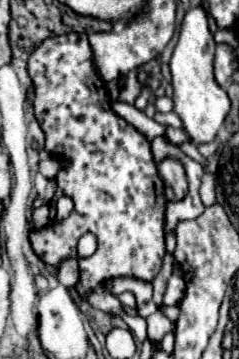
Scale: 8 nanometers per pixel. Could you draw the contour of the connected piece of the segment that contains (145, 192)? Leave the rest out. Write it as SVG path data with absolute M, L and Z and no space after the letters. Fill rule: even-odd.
M65 33L45 39L39 47L33 49L29 57L29 77L35 85L35 117L47 137L45 151L51 157L65 159L65 167L55 177L55 197L49 203L53 225L41 231L31 229L31 245L35 253L45 263L59 265L67 257L77 257L77 241L83 233L93 233L97 237L97 251L89 259L79 261L81 279L77 291L83 299L85 291L115 277L135 277L141 281L153 281L153 277L161 271L161 263L165 257L165 183L163 179L159 179L157 163L153 161L151 153L151 141L111 109L107 83L95 69L89 35ZM63 195L71 197L75 207L67 219L55 221L55 203Z

